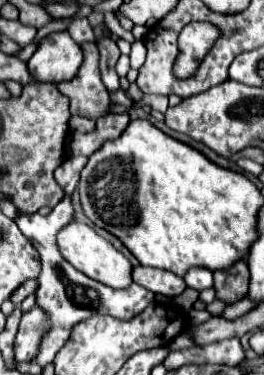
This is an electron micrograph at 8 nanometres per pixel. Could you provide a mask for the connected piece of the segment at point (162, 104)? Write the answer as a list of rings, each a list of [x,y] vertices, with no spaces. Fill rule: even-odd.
[[[145,94],[142,100],[136,102],[133,107],[137,109],[143,107],[145,104],[150,105],[153,110],[158,110],[163,114],[165,114],[166,110],[169,107],[167,96],[155,94]]]

